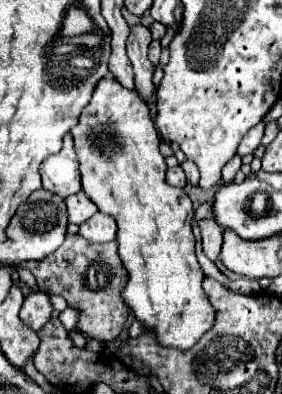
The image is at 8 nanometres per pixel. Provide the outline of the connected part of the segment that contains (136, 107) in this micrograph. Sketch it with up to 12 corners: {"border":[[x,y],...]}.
{"border":[[112,75],[70,133],[118,223],[122,299],[162,347],[216,313],[192,201],[148,105]]}

